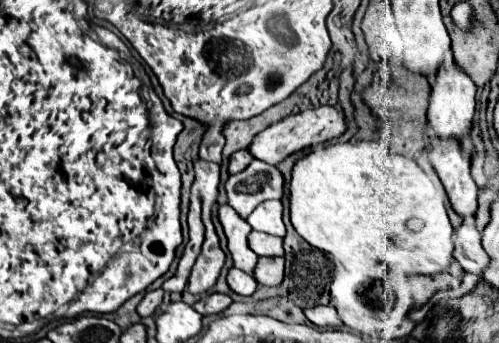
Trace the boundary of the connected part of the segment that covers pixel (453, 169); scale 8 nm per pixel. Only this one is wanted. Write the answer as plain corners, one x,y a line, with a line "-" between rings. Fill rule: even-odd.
434,139
426,149
426,157
444,183
452,209
462,219
474,217
478,209
478,187
470,175
470,161
462,157
460,143
456,143
454,139

